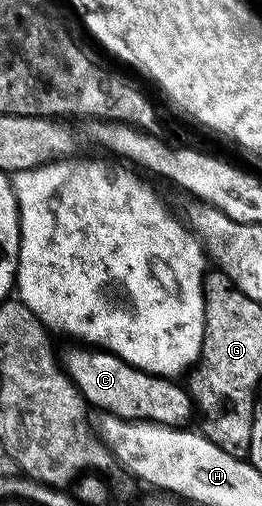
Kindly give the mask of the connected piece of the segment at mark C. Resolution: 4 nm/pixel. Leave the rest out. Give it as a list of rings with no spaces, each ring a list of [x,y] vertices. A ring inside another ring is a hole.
[[[74,345],[66,352],[61,352],[60,362],[66,376],[76,385],[76,389],[86,398],[91,408],[99,407],[99,412],[114,415],[118,419],[129,419],[135,423],[159,423],[165,427],[185,428],[190,419],[190,414],[195,414],[194,400],[190,398],[190,392],[182,387],[173,378],[165,375],[149,375],[146,371],[136,369],[128,365],[120,357],[116,357],[110,351],[91,349],[86,345]]]

